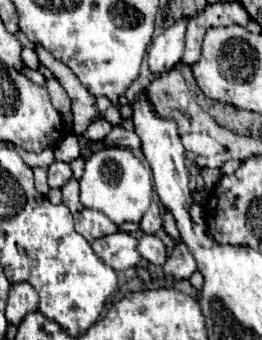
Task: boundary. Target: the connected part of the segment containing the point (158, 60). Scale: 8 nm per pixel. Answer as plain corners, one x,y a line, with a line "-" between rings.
179,18
161,36
157,36
149,48
149,66
155,74
165,72
179,64
185,50
185,26
189,18

